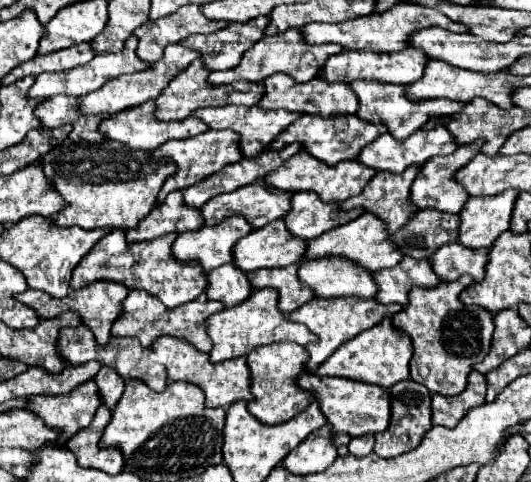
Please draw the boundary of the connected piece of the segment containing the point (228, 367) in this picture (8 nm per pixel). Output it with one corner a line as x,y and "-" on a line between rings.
162,336
152,346
154,358
166,366
170,380
182,380
196,384
206,394
208,408
228,408
238,400
250,400
250,368
246,366
246,356
230,360
230,362
210,362
210,356
190,346
190,342
174,336

